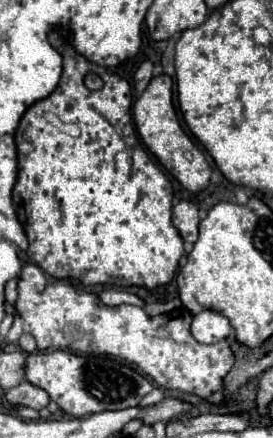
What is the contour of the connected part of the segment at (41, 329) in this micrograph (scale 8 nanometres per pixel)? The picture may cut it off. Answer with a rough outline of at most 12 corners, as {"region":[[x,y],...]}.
{"region":[[54,280],[25,291],[41,351],[113,355],[162,389],[227,403],[227,341],[197,343],[187,309],[151,319]]}

